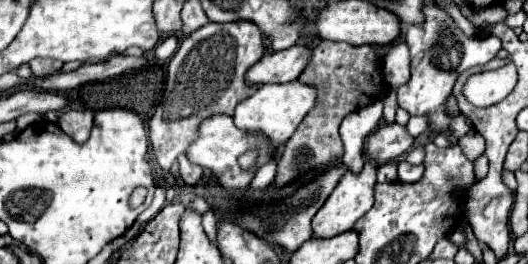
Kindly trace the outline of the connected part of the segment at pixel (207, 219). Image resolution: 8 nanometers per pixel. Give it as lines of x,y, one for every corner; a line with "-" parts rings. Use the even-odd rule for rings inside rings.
208,211
208,213
202,217
202,225
204,225
204,231
206,231
210,243
214,243
214,239
216,239
216,217
214,217
214,213

